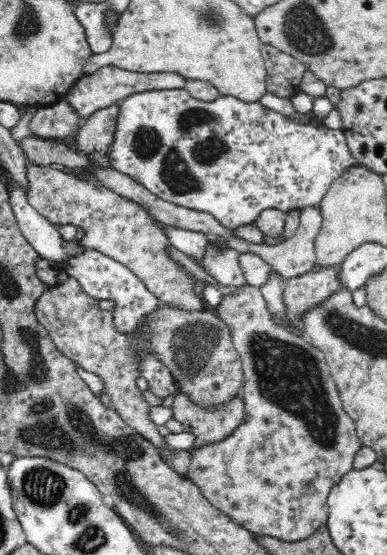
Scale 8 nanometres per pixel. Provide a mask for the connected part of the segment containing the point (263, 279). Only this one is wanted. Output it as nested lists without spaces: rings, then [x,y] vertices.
[[[254,250],[237,252],[237,263],[244,272],[248,285],[256,289],[268,285],[274,277],[280,277],[280,272],[274,271],[264,257]]]

